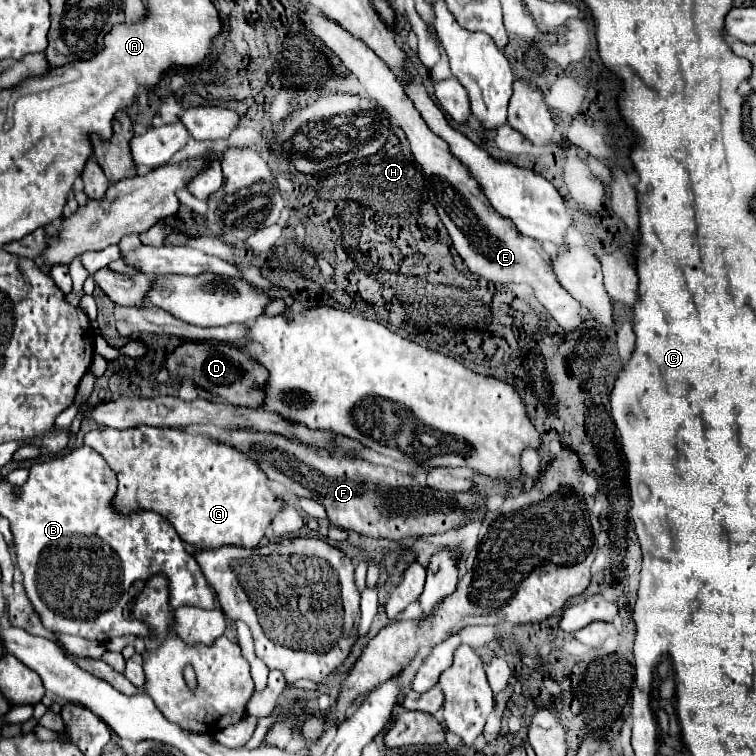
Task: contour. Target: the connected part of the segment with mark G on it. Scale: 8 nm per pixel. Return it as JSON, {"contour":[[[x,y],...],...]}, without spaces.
{"contour":[[[135,426],[135,430],[91,430],[85,434],[85,444],[97,450],[105,462],[117,472],[119,490],[115,494],[115,506],[121,512],[131,510],[153,510],[167,518],[183,542],[195,548],[217,548],[223,544],[237,544],[245,548],[255,548],[271,518],[285,506],[281,498],[269,488],[267,476],[257,462],[247,454],[233,450],[233,446],[217,442],[207,434],[187,434],[177,428],[157,428],[157,426]]]}

